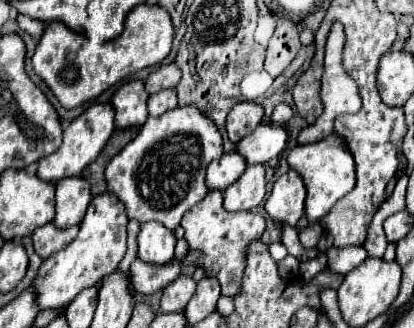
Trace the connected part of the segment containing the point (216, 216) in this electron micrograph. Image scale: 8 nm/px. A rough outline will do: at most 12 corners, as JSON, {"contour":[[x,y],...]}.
{"contour":[[223,192],[183,216],[189,250],[219,280],[239,292],[245,248],[261,238],[265,218],[227,212]]}

